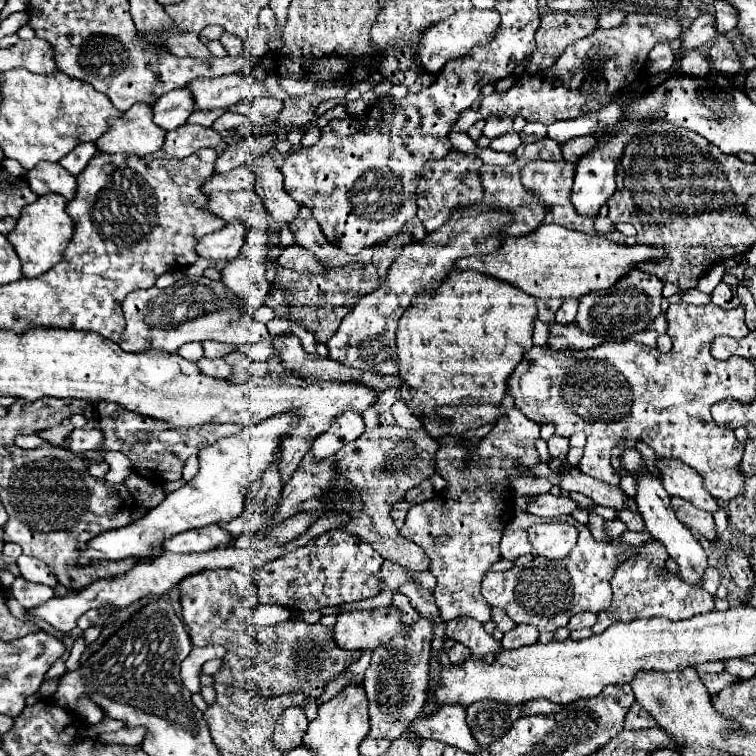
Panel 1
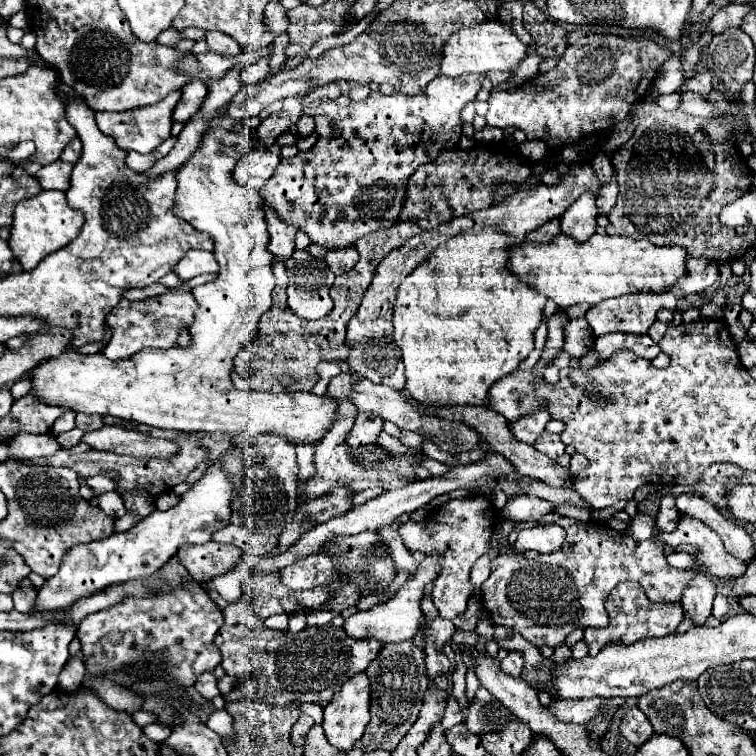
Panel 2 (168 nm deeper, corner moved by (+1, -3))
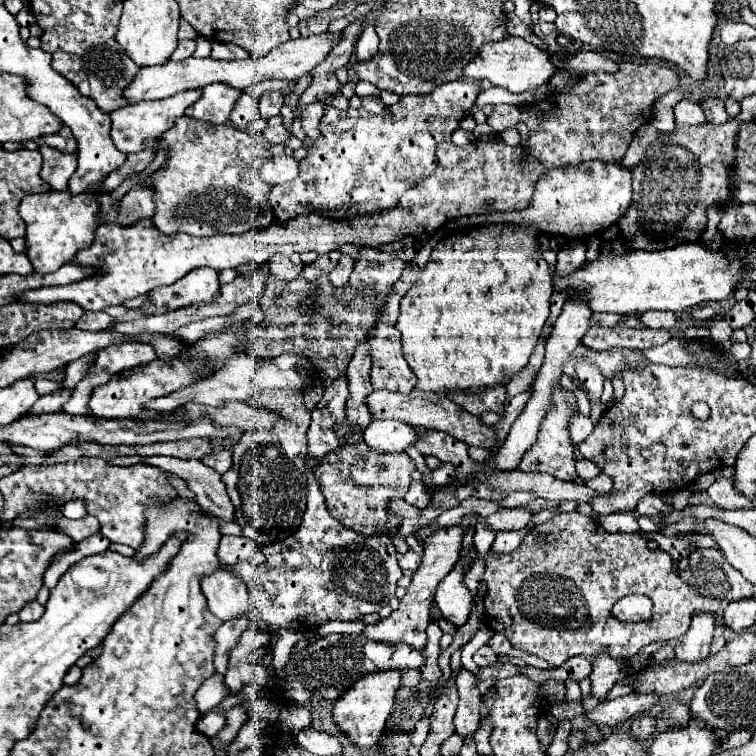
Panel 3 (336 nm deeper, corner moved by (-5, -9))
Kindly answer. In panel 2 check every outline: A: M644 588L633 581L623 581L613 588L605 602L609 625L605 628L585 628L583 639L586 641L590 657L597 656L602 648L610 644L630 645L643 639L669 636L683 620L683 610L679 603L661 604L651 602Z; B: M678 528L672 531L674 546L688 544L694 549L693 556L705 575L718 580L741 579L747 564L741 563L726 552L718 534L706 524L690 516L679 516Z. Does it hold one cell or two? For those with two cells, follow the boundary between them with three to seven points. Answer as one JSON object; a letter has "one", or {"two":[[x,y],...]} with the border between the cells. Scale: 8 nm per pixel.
{"A":"one","B":"one"}

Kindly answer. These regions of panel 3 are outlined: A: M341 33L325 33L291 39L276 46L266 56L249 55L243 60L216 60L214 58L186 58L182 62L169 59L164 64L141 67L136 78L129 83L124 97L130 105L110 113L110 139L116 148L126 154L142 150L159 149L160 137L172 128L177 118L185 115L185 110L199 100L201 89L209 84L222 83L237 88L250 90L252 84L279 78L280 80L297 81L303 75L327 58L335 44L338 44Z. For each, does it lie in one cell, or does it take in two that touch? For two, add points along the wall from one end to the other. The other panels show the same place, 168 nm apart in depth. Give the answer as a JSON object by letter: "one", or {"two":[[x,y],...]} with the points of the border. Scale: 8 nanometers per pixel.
{"A":{"two":[[200,89],[188,89],[167,97],[130,103]]}}

